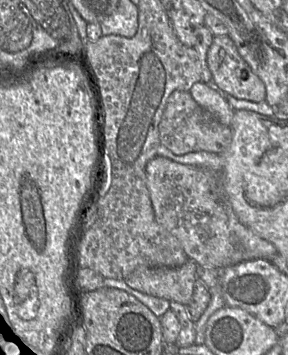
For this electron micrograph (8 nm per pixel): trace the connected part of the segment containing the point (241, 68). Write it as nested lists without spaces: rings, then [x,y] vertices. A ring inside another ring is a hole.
[[[229,35],[214,36],[207,52],[207,63],[212,80],[223,92],[237,99],[265,101],[264,83],[240,56]]]

